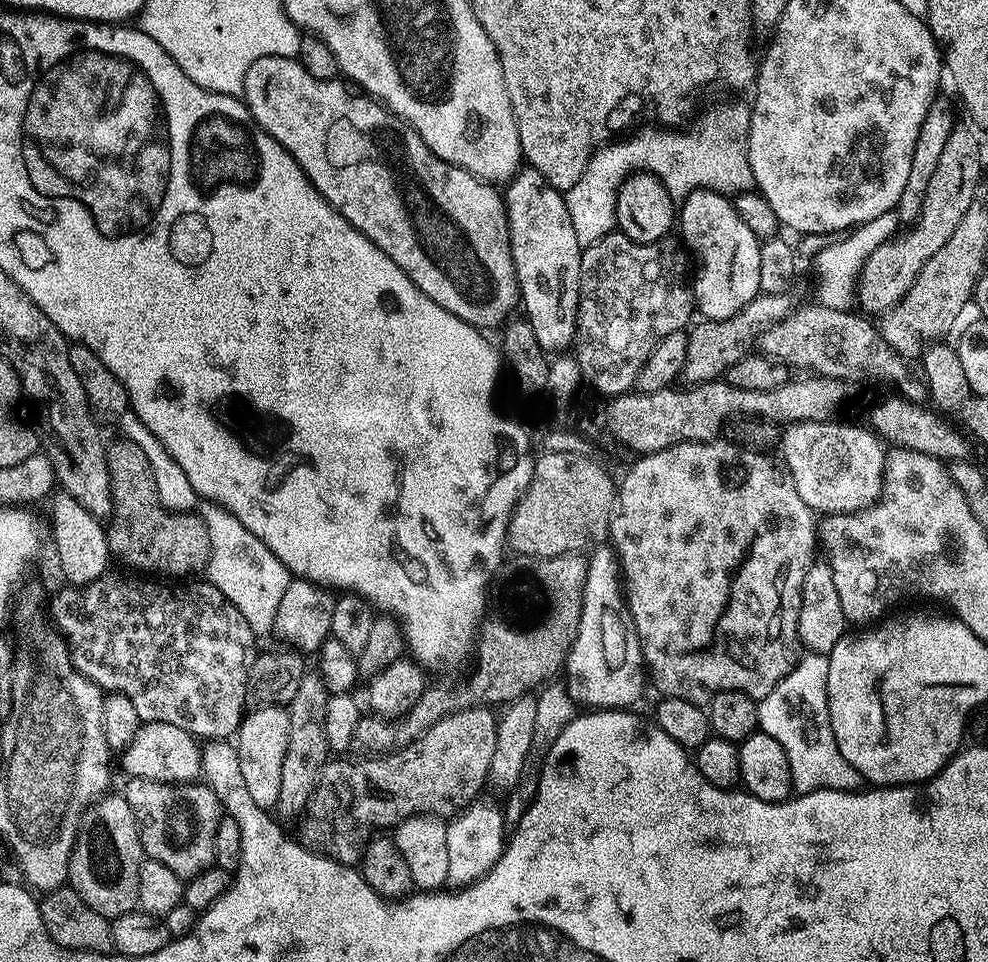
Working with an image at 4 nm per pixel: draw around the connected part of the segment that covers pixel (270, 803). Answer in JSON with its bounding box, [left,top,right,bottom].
[234,706,290,810]

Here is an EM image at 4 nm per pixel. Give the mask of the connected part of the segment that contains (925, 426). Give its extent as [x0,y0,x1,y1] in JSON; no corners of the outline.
[867,394,969,462]

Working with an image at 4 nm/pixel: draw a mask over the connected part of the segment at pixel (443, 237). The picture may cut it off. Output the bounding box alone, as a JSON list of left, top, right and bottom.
[242,56,520,330]

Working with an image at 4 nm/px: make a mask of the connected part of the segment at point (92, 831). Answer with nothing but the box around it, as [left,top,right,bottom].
[68,794,144,920]

